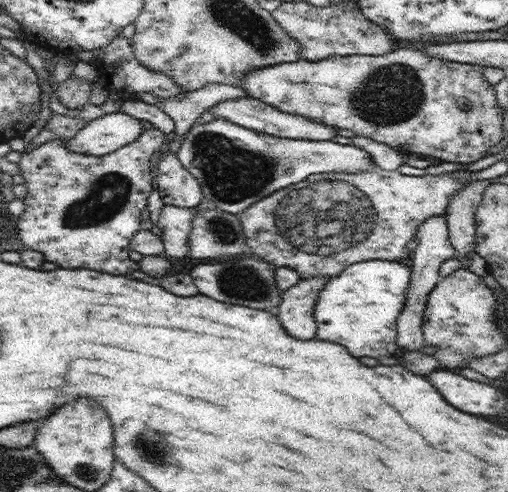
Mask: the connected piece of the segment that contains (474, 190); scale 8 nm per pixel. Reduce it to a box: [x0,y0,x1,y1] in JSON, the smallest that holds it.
[445,181,491,261]

